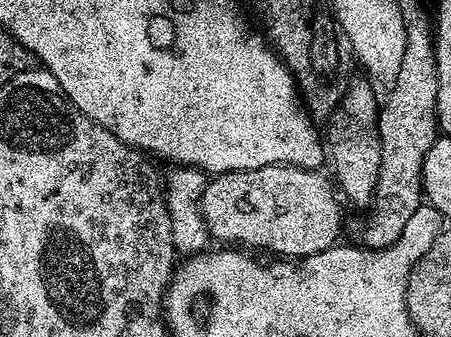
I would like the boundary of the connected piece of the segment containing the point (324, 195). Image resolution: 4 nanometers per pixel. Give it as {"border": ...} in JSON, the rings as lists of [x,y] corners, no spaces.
{"border":[[[274,163],[248,171],[227,171],[207,180],[207,187],[199,204],[205,217],[208,236],[212,240],[220,239],[223,245],[238,245],[243,249],[260,247],[263,251],[272,251],[275,257],[301,259],[304,255],[321,253],[336,246],[339,226],[343,215],[339,212],[337,187],[330,178],[323,176],[319,169],[291,167],[287,163]]]}

